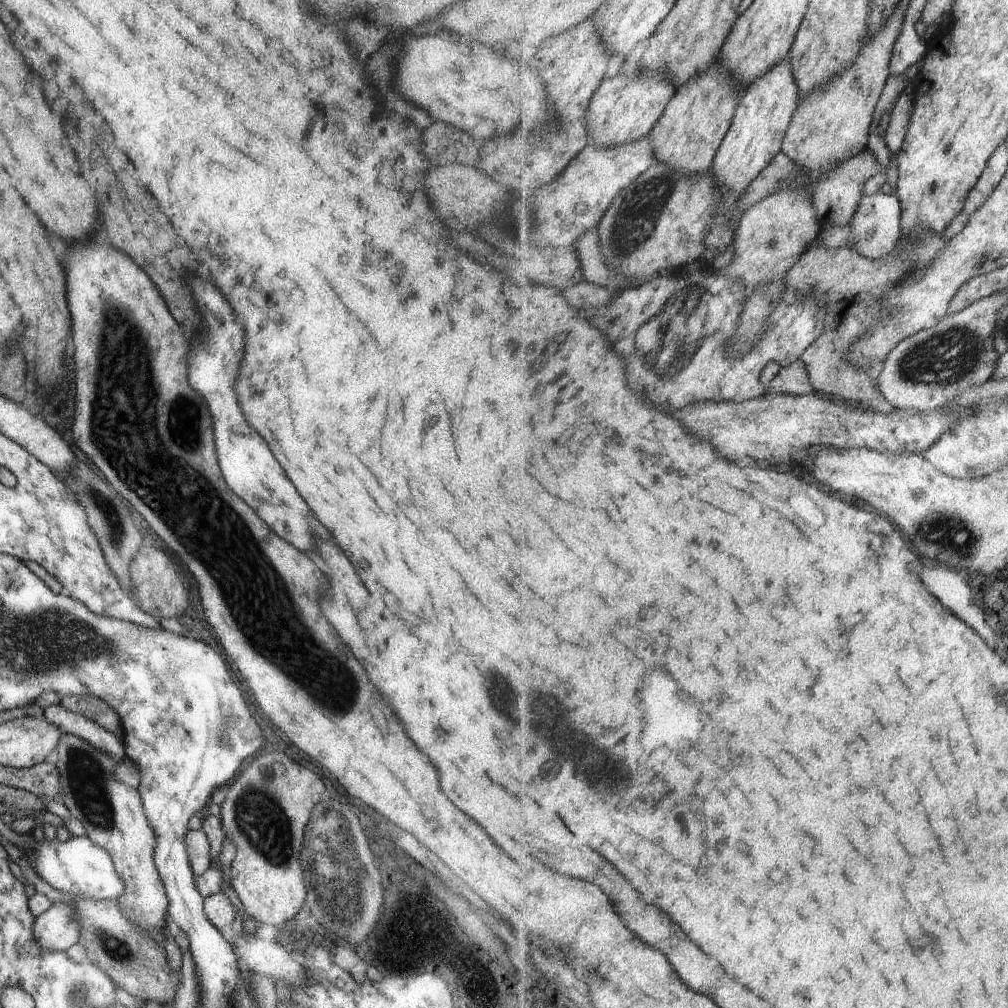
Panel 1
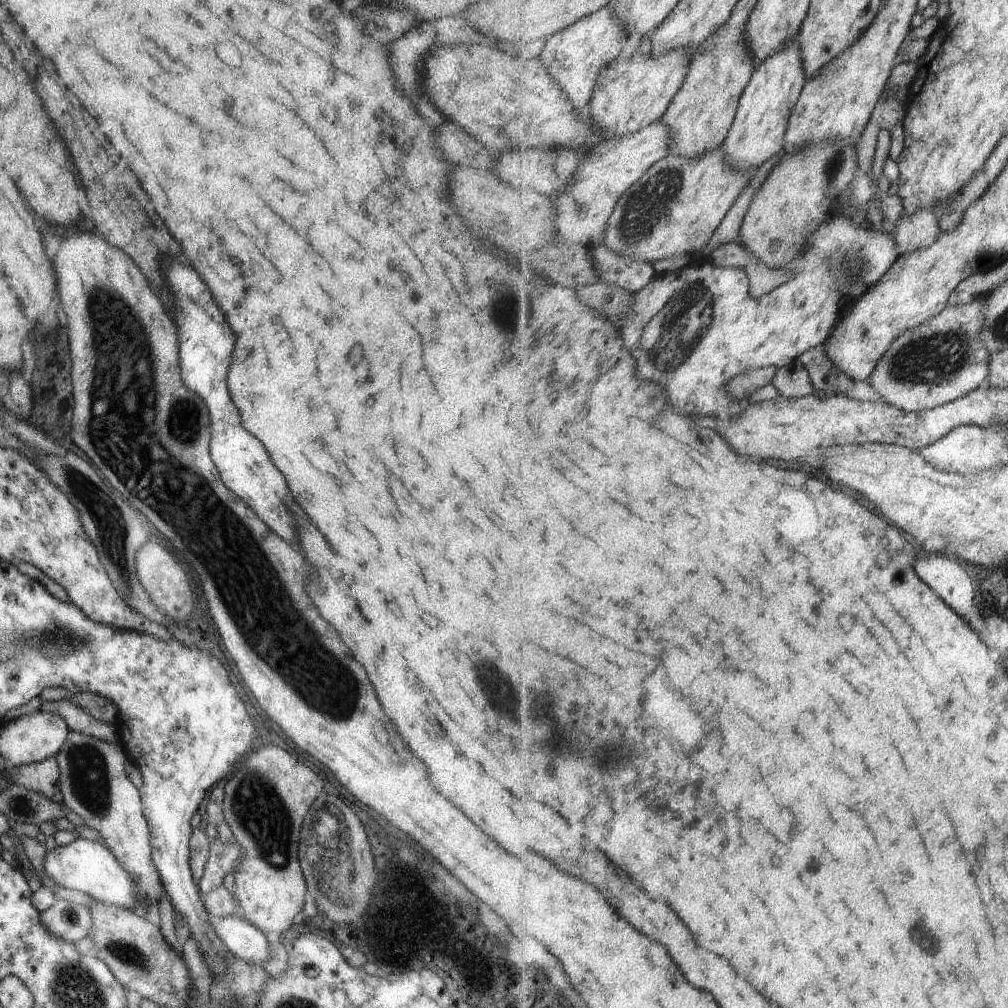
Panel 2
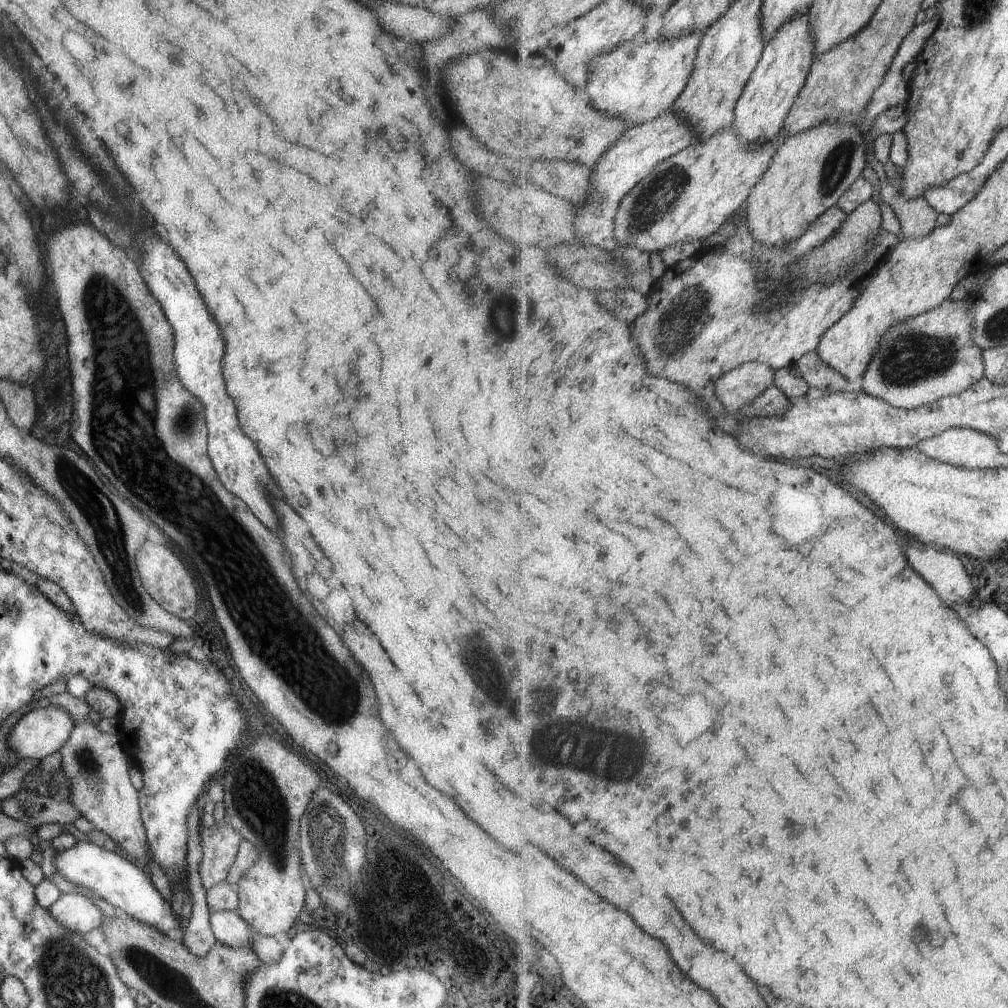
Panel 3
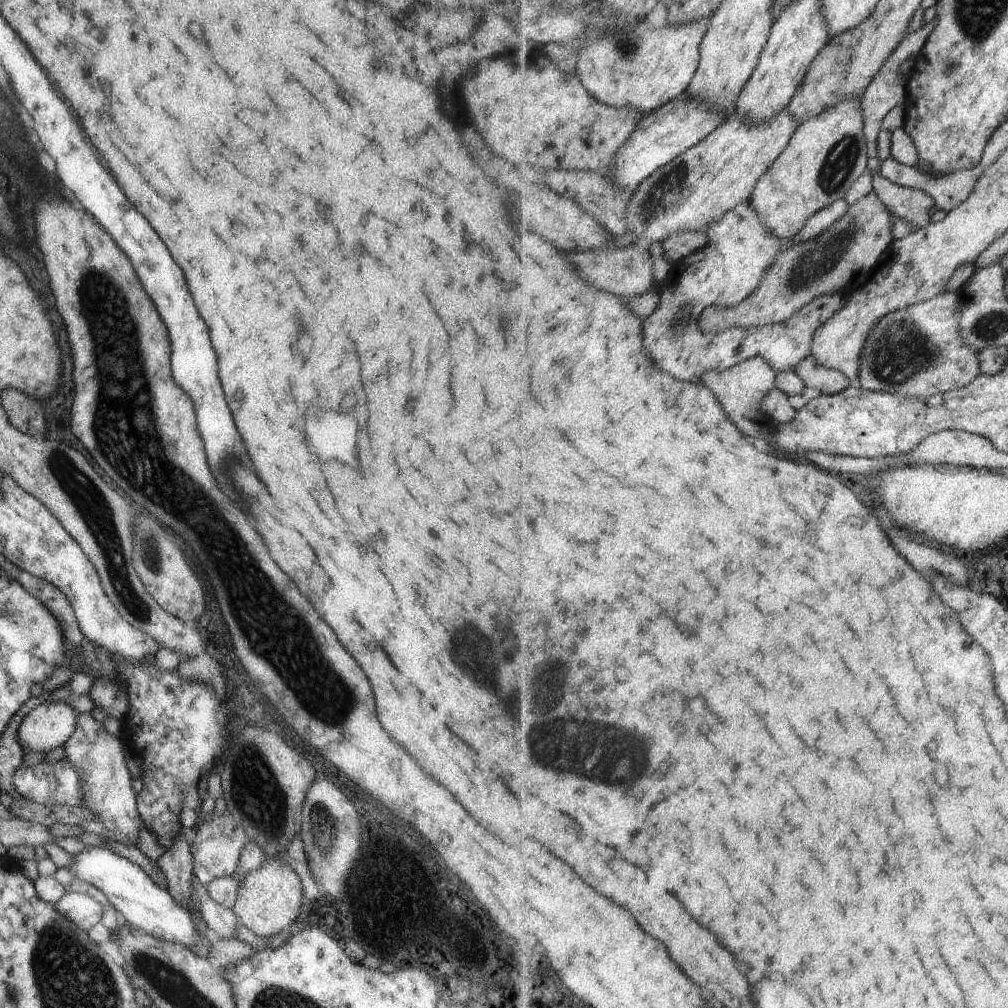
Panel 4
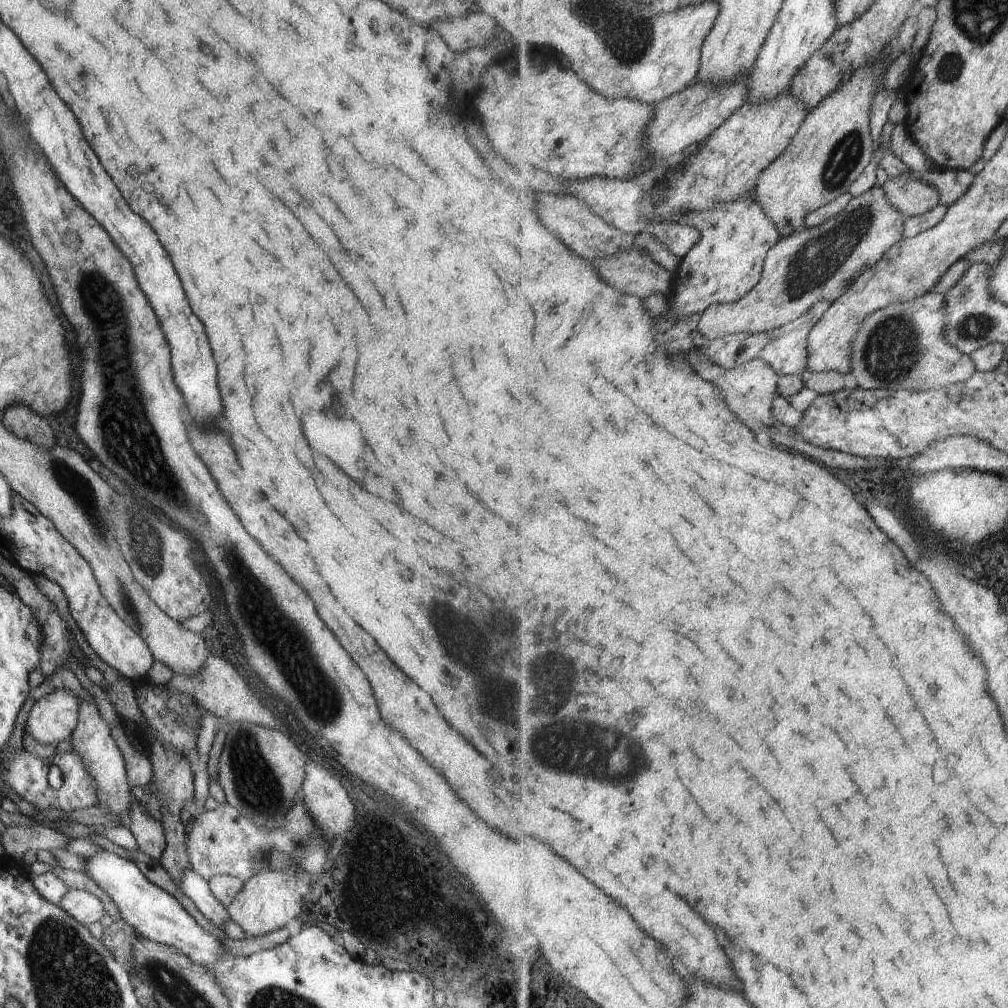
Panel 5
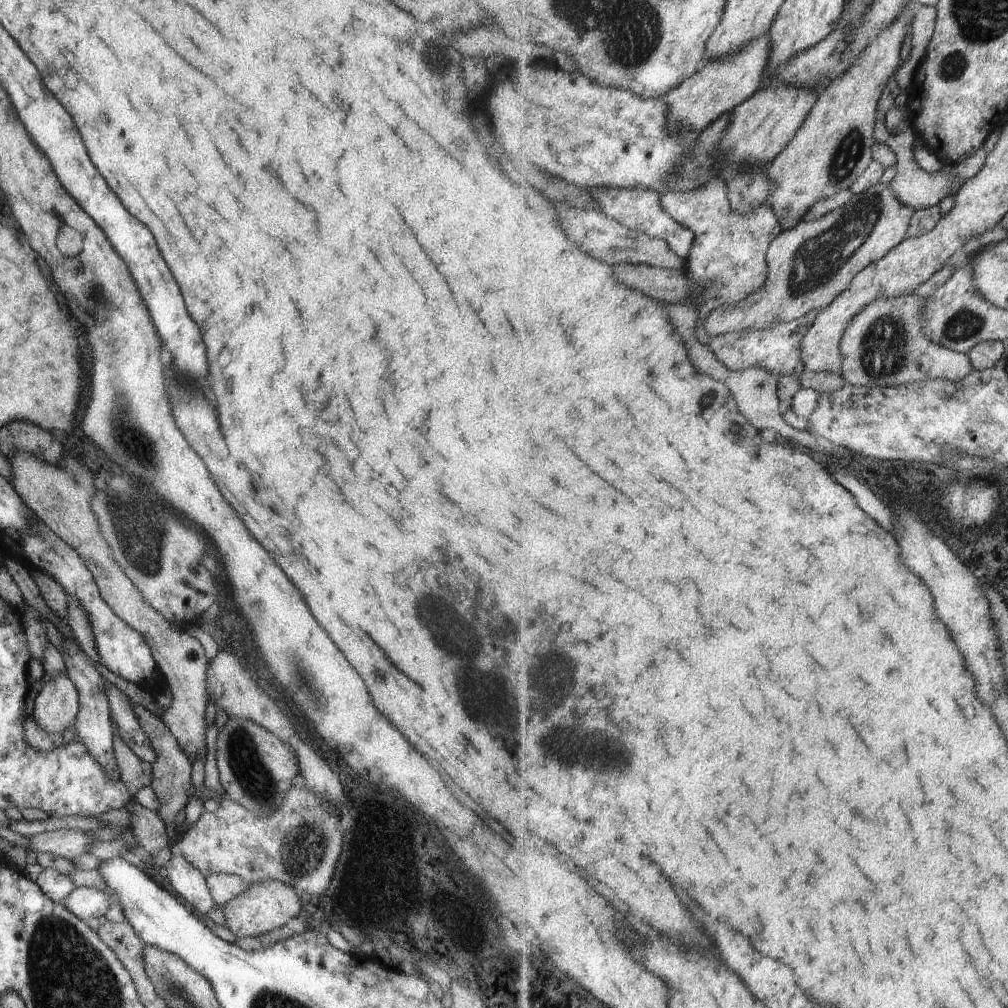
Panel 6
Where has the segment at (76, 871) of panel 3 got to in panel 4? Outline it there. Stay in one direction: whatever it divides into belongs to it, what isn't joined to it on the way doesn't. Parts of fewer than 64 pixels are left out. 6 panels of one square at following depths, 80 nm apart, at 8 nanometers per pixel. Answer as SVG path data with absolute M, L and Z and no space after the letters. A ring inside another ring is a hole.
M87 846L71 856L69 872L77 880L83 880L101 890L110 906L121 912L131 927L153 938L189 947L197 956L203 956L208 951L212 938L201 937L195 930L189 911L181 908L165 889L158 888L138 865L108 849L96 846Z

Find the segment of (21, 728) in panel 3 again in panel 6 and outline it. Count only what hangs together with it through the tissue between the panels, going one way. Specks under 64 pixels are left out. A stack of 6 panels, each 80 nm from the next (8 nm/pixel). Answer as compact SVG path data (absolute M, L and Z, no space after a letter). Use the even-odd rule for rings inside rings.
M59 673L47 682L42 682L37 696L32 706L31 718L35 720L37 726L47 731L47 734L62 734L65 729L74 726L78 707L78 694L75 685L69 680L65 673Z

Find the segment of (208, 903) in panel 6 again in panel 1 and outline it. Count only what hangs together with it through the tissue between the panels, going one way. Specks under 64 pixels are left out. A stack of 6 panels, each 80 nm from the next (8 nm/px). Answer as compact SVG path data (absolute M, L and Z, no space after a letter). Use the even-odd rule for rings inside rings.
M239 932L230 940L230 945L235 950L237 961L245 964L253 973L269 978L273 982L283 980L286 987L295 986L303 982L303 972L299 960L293 960L293 952L283 948L275 941L266 941L257 934Z

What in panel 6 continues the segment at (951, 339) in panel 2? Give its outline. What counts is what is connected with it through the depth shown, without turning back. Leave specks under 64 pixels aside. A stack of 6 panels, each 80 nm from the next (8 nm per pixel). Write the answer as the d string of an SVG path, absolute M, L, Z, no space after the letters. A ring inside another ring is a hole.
M915 294L881 299L867 305L854 318L851 326L845 331L844 340L841 343L844 358L841 374L849 384L864 387L896 387L931 379L957 382L967 378L975 370L968 354L937 344L928 335L924 323L925 305L928 300L924 296Z

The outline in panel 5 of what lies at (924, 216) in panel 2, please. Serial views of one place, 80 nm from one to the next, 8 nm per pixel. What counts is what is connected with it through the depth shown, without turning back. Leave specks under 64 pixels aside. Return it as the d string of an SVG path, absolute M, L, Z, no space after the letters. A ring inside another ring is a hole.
M915 175L889 179L881 188L892 205L906 218L919 216L939 206L938 190L926 182L916 180Z

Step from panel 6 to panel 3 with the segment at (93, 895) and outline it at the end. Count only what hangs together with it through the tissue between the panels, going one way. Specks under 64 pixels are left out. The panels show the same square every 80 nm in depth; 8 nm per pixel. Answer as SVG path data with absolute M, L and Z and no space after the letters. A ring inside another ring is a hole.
M61 893L47 912L59 925L81 936L102 922L101 911L94 901L81 894Z

